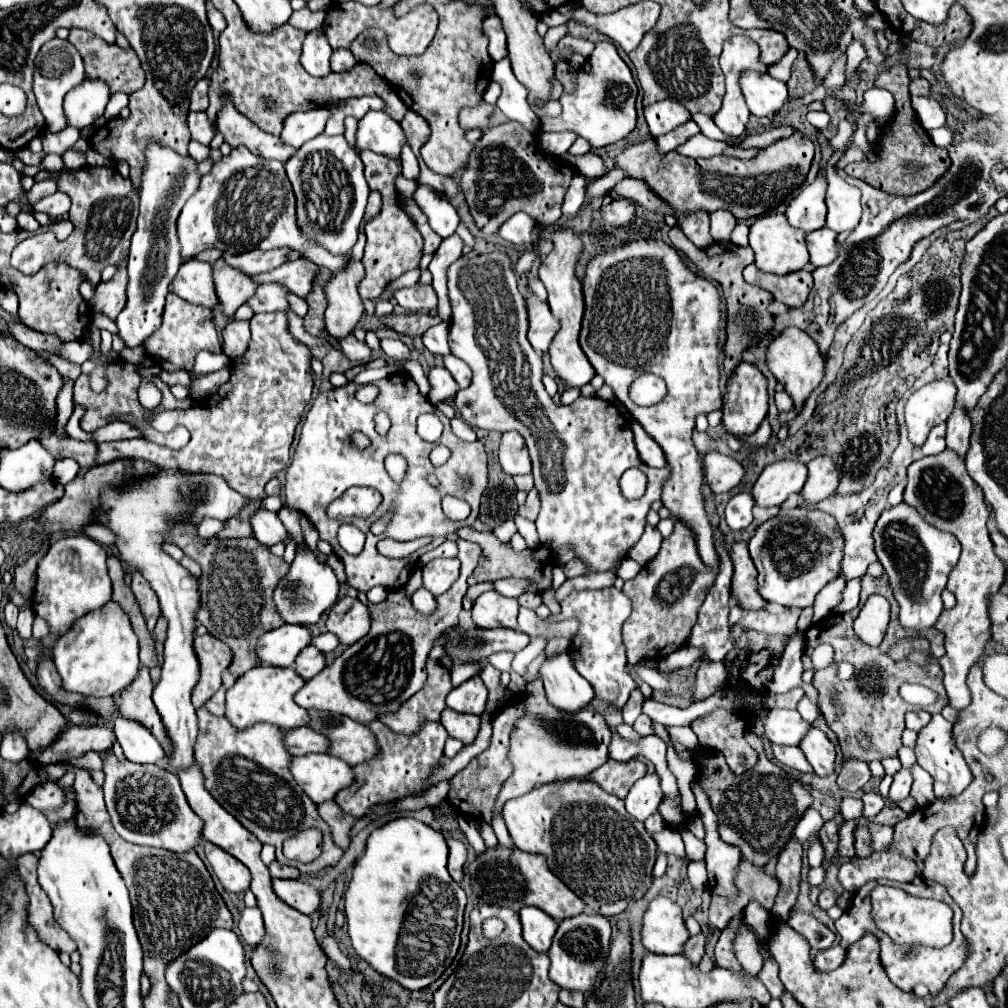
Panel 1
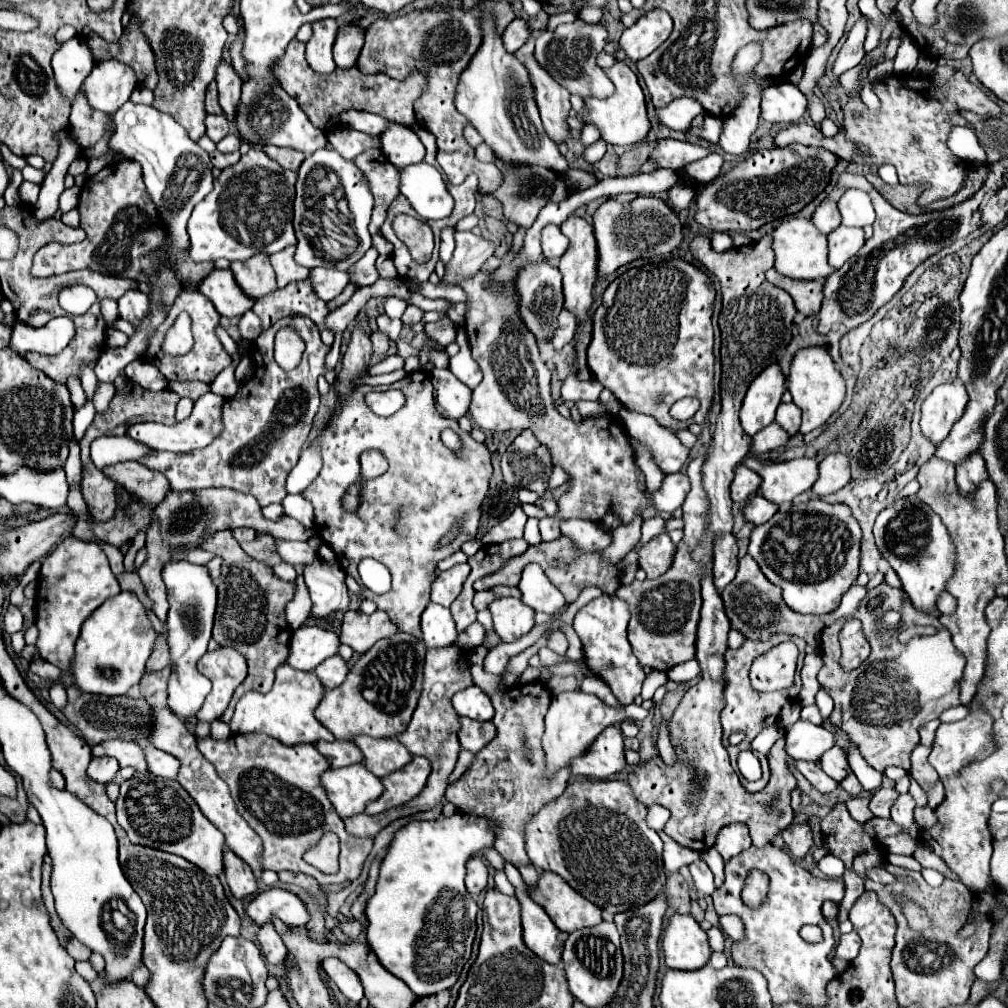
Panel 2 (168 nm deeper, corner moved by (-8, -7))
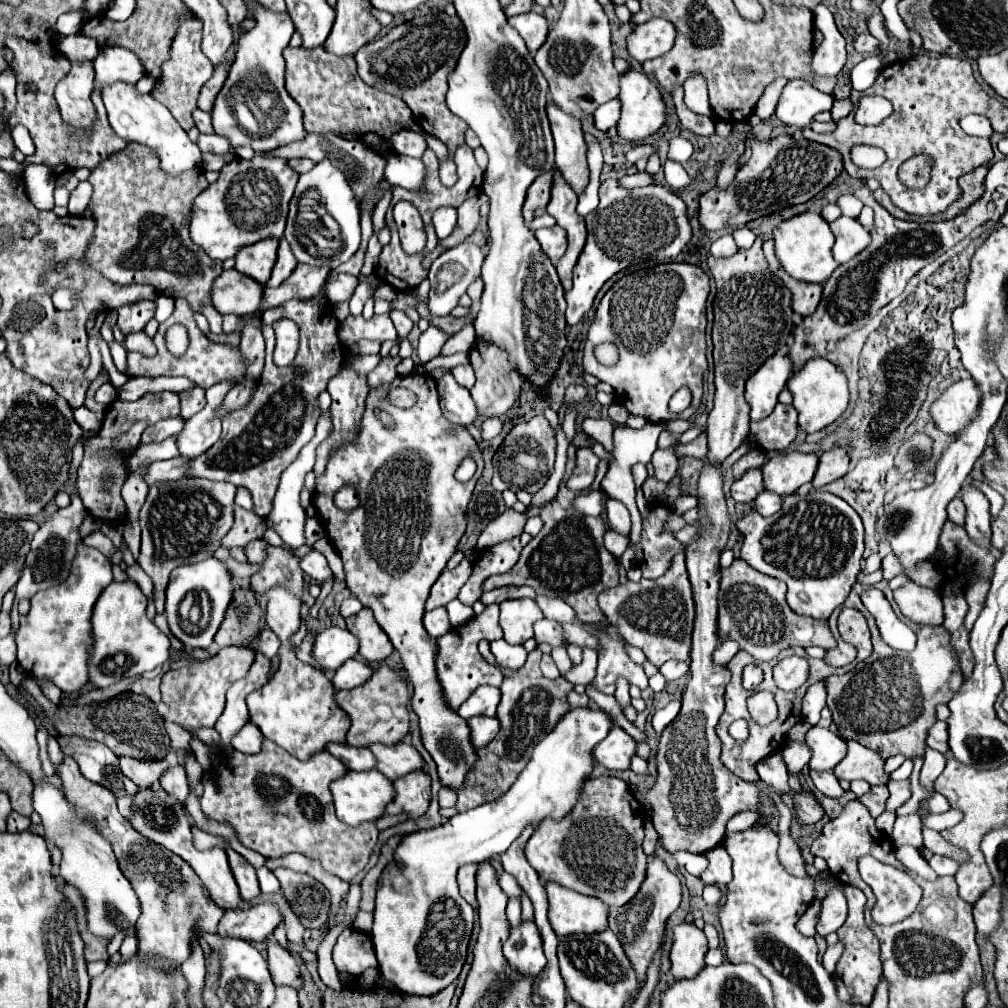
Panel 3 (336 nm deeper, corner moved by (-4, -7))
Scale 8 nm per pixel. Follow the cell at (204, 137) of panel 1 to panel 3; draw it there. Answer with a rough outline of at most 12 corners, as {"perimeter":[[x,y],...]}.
{"perimeter":[[193,111],[195,127],[201,133],[213,133],[211,115],[201,111]]}

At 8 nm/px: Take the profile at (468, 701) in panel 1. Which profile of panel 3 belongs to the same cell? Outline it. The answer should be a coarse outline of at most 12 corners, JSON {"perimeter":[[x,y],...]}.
{"perimeter":[[483,685],[457,709],[465,719],[495,717],[499,687]]}

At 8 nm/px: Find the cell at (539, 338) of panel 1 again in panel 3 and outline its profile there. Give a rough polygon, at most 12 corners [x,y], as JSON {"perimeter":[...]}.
{"perimeter":[[667,185],[599,187],[565,293],[567,325],[605,281],[677,257],[687,207]]}

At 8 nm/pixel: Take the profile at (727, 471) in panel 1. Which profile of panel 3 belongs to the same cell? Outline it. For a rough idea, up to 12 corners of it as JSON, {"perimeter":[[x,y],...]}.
{"perimeter":[[749,469],[731,487],[731,497],[751,503],[763,491],[761,469]]}

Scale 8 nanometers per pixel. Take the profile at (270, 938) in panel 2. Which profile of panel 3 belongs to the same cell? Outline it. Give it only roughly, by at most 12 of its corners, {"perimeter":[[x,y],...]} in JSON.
{"perimeter":[[279,943],[267,947],[277,987],[303,989],[297,959]]}

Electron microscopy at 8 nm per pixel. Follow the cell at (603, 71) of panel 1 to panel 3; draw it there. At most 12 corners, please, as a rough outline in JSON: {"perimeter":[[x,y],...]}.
{"perimeter":[[639,71],[621,75],[625,141],[643,141],[665,123],[655,81]]}

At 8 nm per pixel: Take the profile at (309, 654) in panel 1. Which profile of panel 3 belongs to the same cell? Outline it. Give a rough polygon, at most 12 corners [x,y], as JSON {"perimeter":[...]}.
{"perimeter":[[349,659],[335,671],[335,689],[353,689],[369,681],[373,669]]}

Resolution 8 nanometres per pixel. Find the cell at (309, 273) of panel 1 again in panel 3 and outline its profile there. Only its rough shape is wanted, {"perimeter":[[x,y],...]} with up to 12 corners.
{"perimeter":[[337,275],[327,283],[333,303],[349,301],[359,277]]}

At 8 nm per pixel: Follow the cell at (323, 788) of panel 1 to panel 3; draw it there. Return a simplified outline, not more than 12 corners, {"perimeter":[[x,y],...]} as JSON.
{"perimeter":[[377,769],[331,783],[337,817],[377,821],[395,797]]}

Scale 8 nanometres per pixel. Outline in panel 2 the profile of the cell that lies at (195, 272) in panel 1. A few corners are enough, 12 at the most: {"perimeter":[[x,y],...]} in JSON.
{"perimeter":[[213,269],[199,291],[223,317],[253,307],[229,269]]}

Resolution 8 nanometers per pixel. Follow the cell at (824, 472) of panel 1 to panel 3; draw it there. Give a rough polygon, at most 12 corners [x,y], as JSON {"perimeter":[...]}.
{"perimeter":[[843,447],[825,451],[811,483],[815,489],[849,471]]}

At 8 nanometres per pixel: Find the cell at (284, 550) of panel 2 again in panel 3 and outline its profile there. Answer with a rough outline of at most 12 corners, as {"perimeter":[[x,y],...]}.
{"perimeter":[[315,549],[301,559],[313,581],[333,579],[325,557]]}

